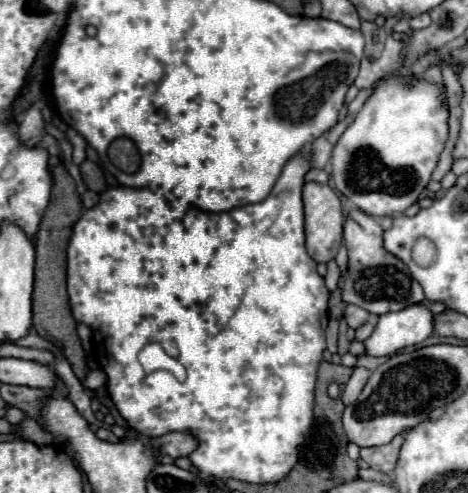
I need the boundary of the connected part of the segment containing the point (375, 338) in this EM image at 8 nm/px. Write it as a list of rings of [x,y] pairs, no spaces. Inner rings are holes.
[[[405,307],[405,311],[379,315],[375,331],[365,341],[367,355],[393,355],[399,349],[425,341],[431,333],[433,315],[427,307]]]

